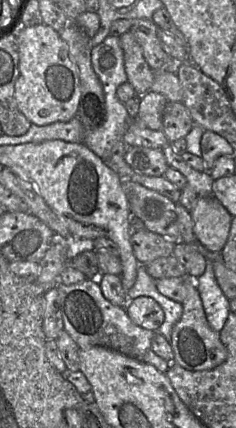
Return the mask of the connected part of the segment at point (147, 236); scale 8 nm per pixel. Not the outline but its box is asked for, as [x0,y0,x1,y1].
[130,229,175,264]

